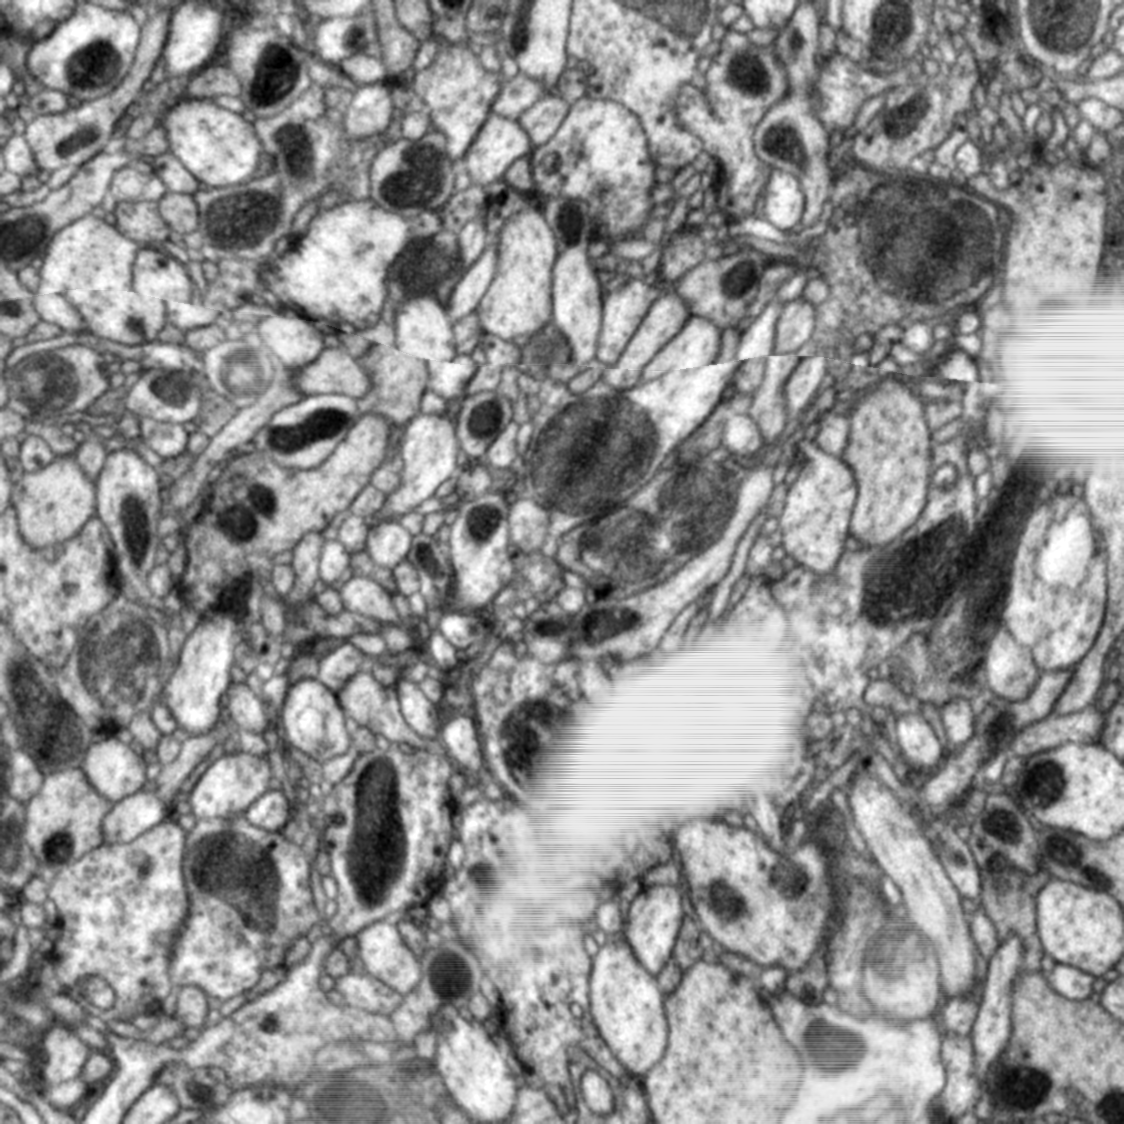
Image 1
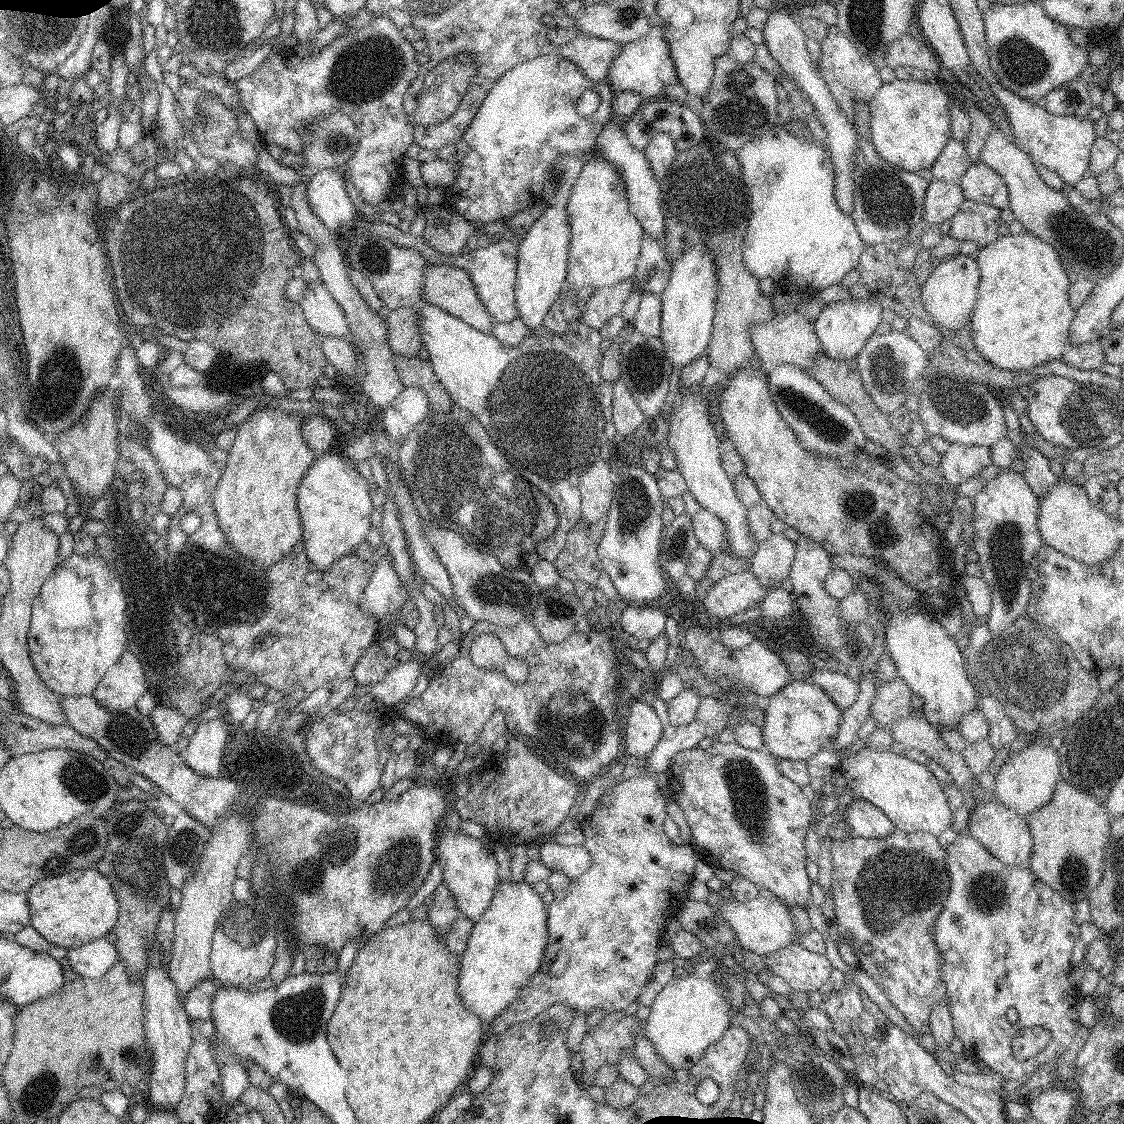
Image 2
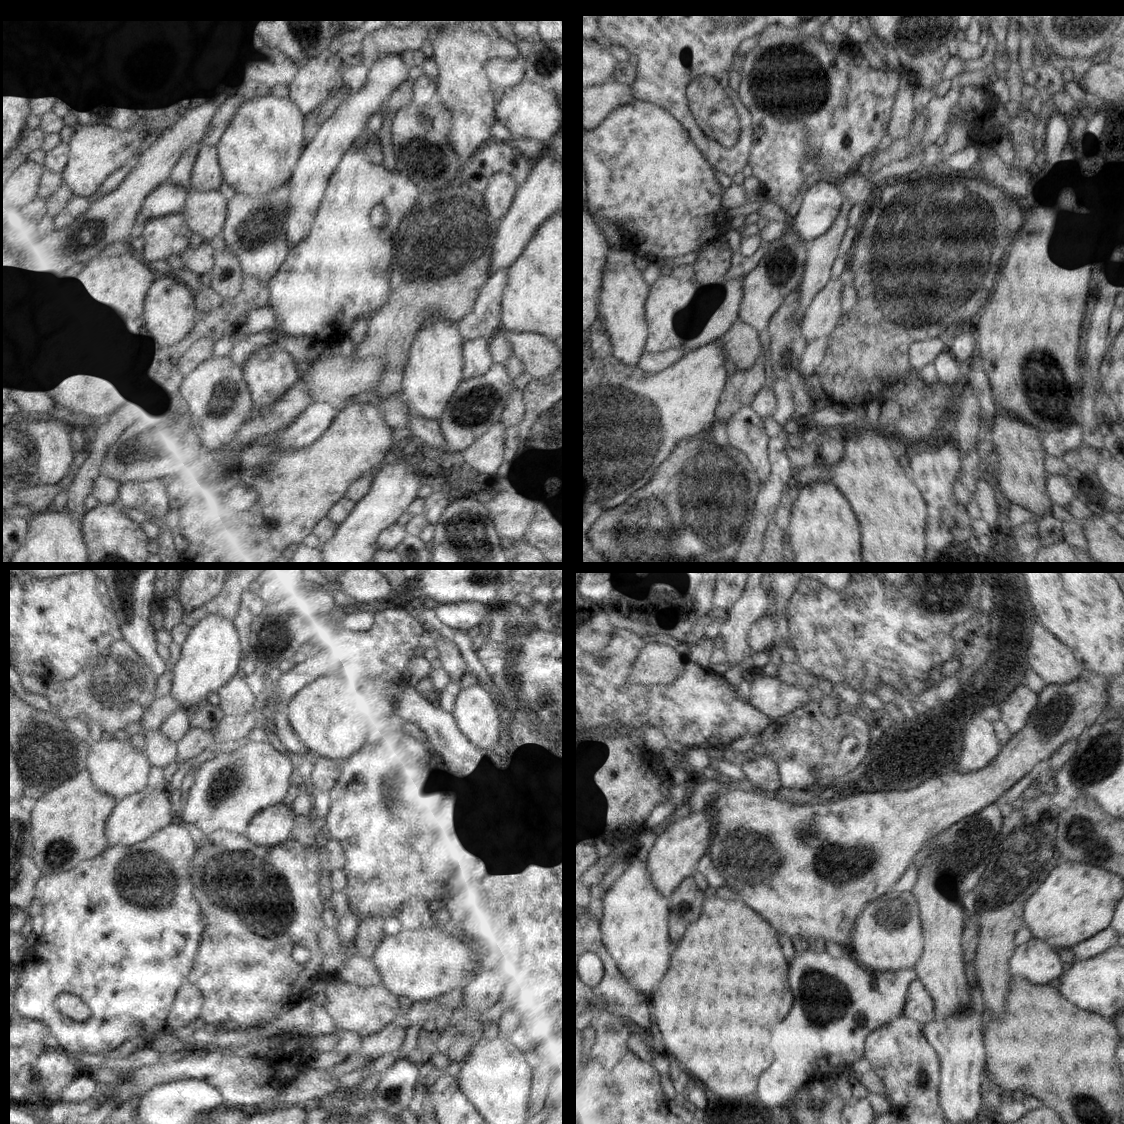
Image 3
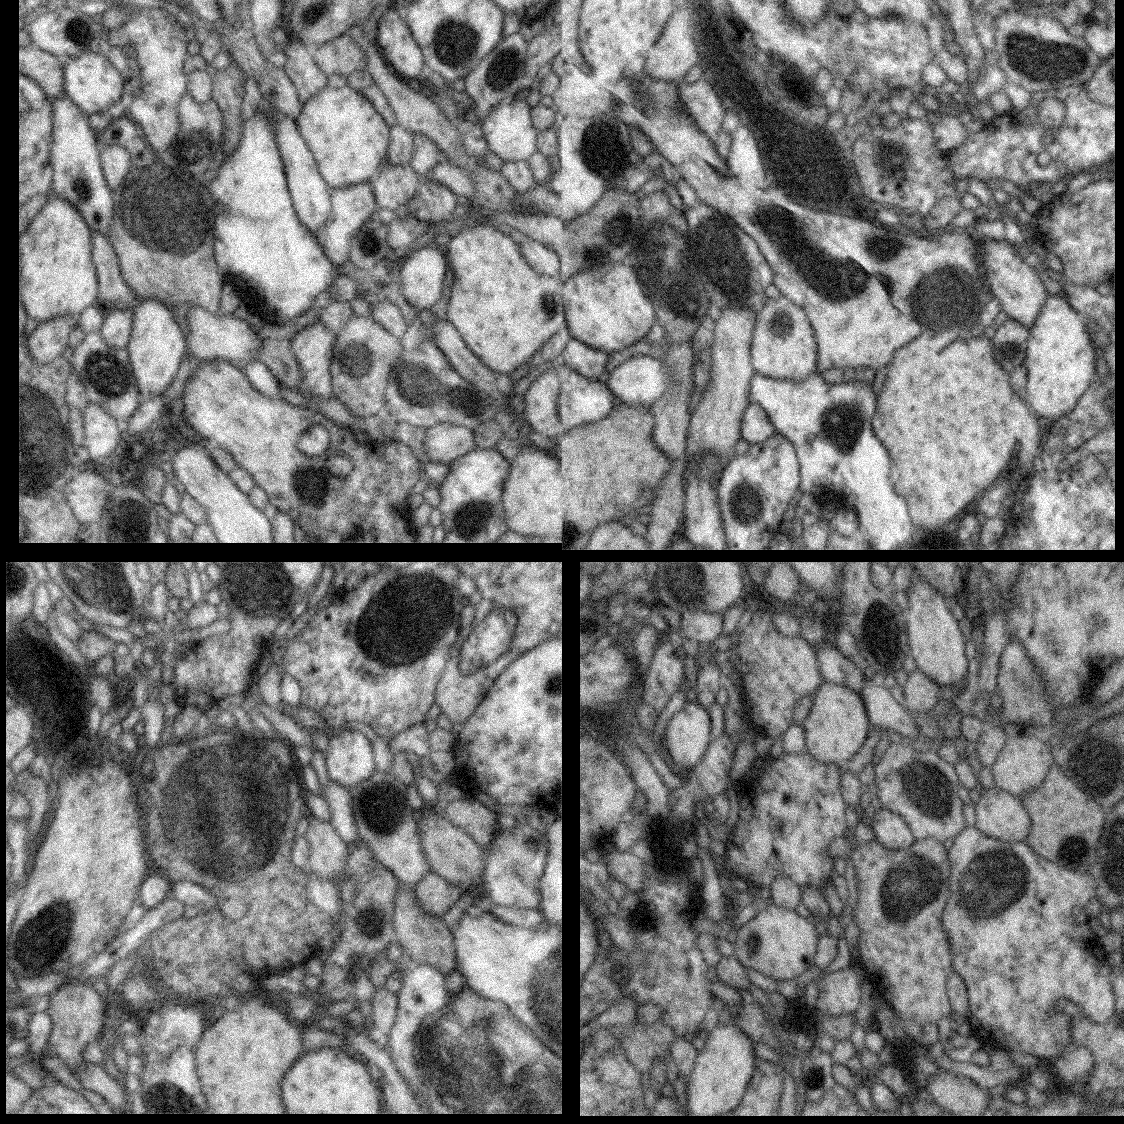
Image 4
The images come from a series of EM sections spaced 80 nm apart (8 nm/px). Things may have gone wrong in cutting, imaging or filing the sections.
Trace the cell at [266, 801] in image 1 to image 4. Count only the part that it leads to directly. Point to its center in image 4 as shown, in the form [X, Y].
[889, 832]

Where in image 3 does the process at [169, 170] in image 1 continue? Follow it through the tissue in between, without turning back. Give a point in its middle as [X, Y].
[207, 173]

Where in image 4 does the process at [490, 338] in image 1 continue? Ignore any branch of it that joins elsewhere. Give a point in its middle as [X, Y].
[48, 341]

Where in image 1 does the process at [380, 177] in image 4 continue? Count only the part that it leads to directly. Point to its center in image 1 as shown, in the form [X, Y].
[180, 209]

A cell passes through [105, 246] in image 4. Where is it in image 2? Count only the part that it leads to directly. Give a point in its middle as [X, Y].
[652, 272]

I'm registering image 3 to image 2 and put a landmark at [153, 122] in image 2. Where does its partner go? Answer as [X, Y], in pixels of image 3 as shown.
[980, 109]

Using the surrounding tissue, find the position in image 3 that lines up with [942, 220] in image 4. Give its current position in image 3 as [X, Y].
[768, 783]

